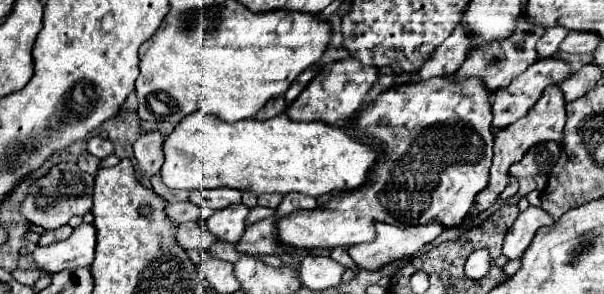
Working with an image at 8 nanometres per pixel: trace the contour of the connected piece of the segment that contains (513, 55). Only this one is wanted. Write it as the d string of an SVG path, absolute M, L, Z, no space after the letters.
M519 19L519 31L507 43L499 43L499 47L491 47L491 51L471 51L465 63L455 73L455 81L465 81L469 77L479 77L489 93L505 89L517 75L521 75L531 63L537 61L535 43L541 39L543 27L531 27L527 19Z

